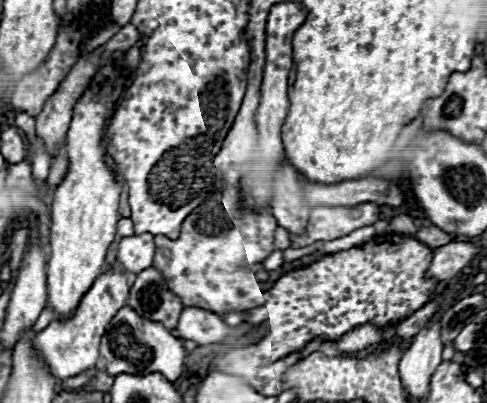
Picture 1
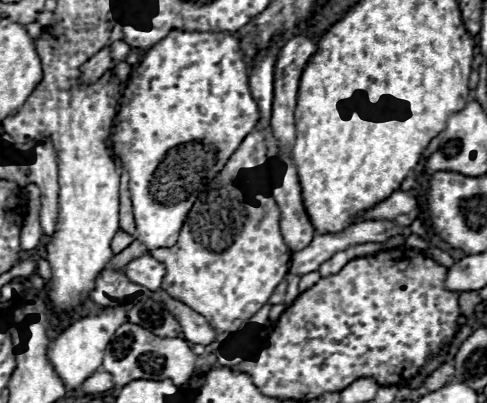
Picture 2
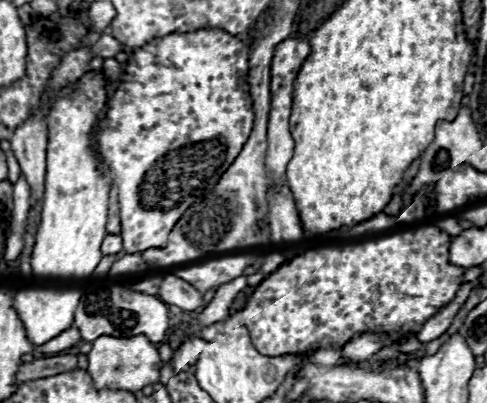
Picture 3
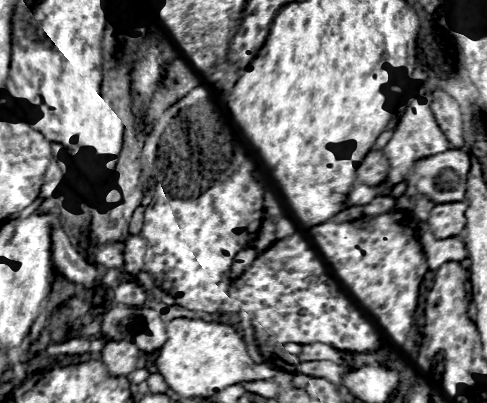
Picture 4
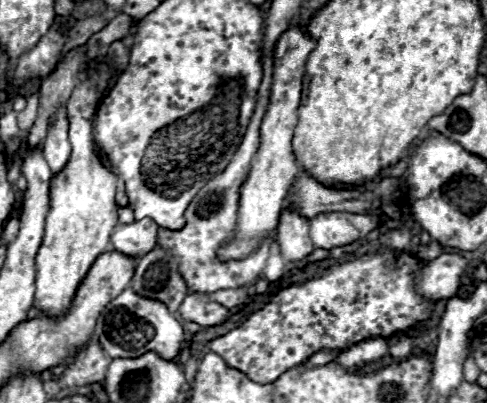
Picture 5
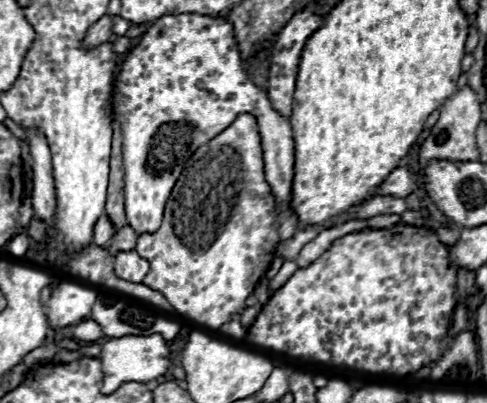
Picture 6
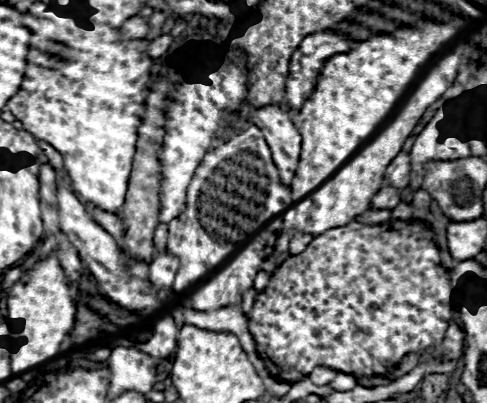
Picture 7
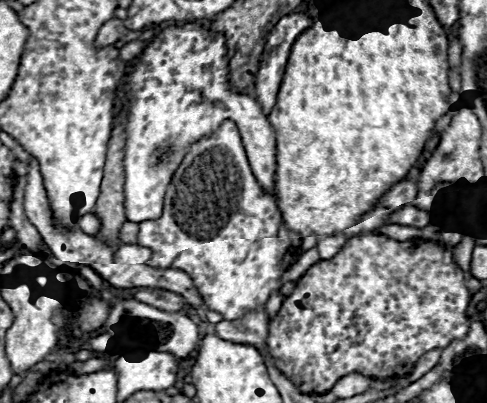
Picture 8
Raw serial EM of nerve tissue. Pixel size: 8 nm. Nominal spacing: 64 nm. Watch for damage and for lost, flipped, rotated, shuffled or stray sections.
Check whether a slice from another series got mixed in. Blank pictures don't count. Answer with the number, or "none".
none

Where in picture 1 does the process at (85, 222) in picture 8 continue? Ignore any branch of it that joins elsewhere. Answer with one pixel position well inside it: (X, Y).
(124, 228)

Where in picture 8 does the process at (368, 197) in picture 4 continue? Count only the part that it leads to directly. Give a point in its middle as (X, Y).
(410, 216)

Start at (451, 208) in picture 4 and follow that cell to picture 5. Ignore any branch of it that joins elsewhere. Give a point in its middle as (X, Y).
(439, 280)

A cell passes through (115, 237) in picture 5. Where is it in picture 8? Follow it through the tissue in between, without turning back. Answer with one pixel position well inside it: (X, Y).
(131, 257)

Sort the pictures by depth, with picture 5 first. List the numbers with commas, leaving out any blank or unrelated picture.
5, 1, 3, 2, 6, 8, 7, 4

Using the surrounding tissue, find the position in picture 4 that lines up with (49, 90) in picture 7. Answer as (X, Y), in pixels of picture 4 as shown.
(43, 60)

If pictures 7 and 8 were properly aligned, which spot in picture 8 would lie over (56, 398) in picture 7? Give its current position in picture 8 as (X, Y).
(68, 394)

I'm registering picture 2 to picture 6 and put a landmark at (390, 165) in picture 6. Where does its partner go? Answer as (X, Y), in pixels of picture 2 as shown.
(397, 183)

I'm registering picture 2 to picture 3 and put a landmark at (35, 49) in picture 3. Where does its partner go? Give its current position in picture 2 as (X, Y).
(50, 63)

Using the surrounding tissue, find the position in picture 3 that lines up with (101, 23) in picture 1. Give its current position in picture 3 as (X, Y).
(75, 30)

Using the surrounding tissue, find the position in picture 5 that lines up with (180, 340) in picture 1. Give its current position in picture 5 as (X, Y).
(180, 322)

